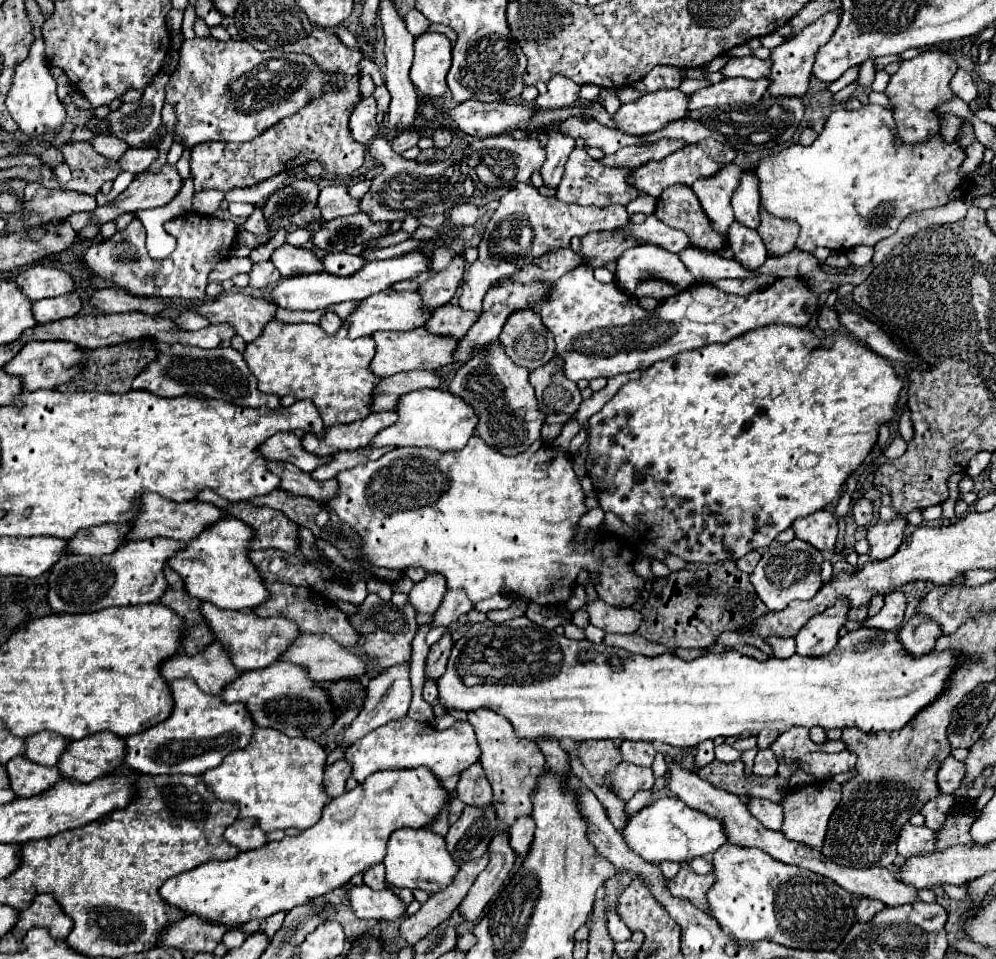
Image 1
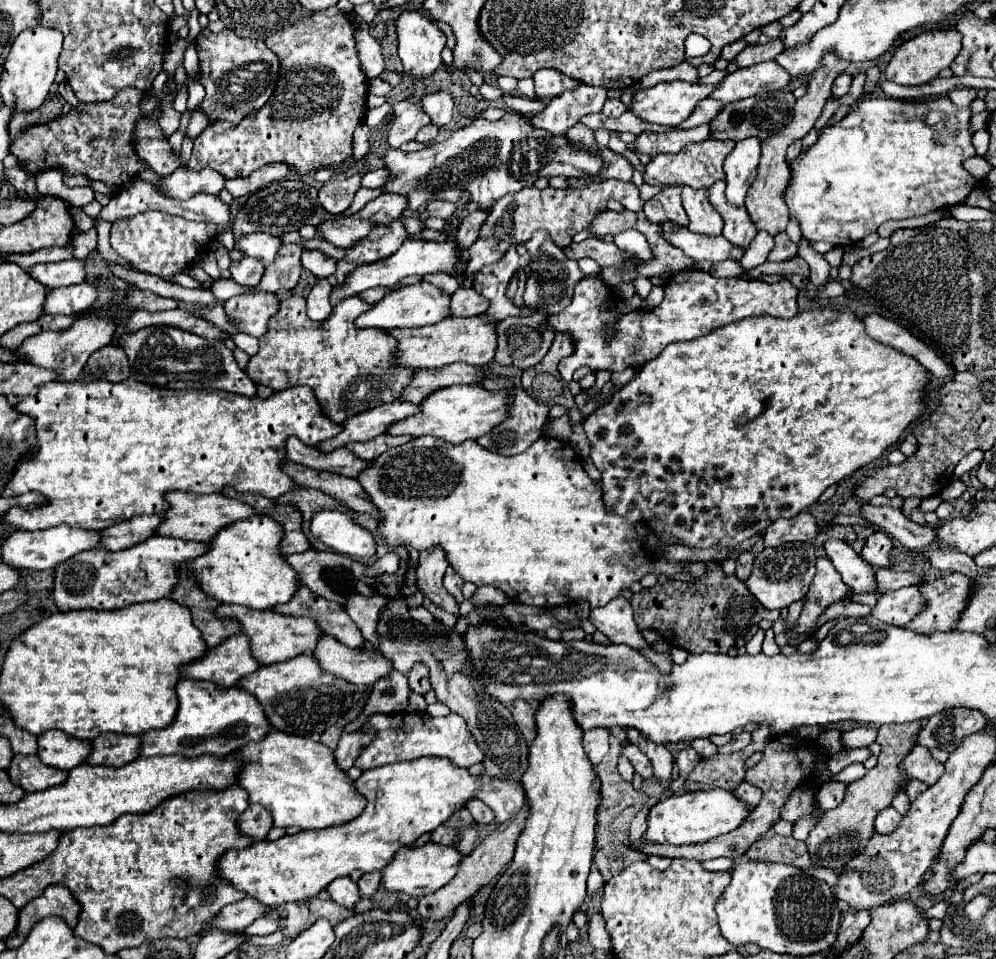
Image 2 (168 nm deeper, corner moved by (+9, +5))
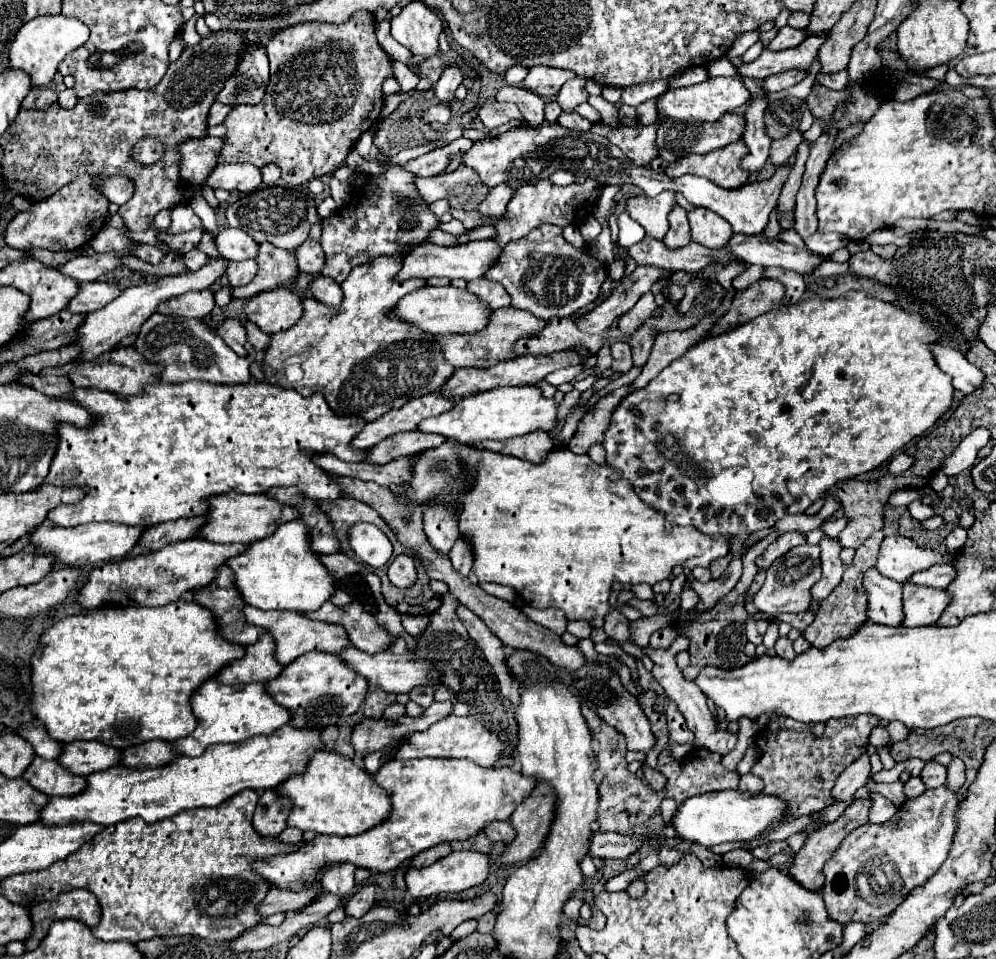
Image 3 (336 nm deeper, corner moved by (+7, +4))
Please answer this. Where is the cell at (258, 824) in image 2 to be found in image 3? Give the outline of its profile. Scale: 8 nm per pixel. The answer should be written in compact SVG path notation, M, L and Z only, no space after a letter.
M264 791L256 805L252 825L262 837L276 837L284 831L290 809L292 805L288 799L276 795L274 791Z

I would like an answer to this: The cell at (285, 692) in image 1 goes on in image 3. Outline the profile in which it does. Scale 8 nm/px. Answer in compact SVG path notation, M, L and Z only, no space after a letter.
M308 653L284 667L276 679L270 679L266 691L278 705L292 713L290 723L296 729L324 729L342 723L358 711L368 693L368 683L358 673L344 667L340 657L332 653Z

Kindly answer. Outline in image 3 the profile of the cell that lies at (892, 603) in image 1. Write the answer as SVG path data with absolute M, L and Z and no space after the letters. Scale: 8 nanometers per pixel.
M904 583L904 619L900 625L904 627L934 625L948 603L950 597L944 589Z

